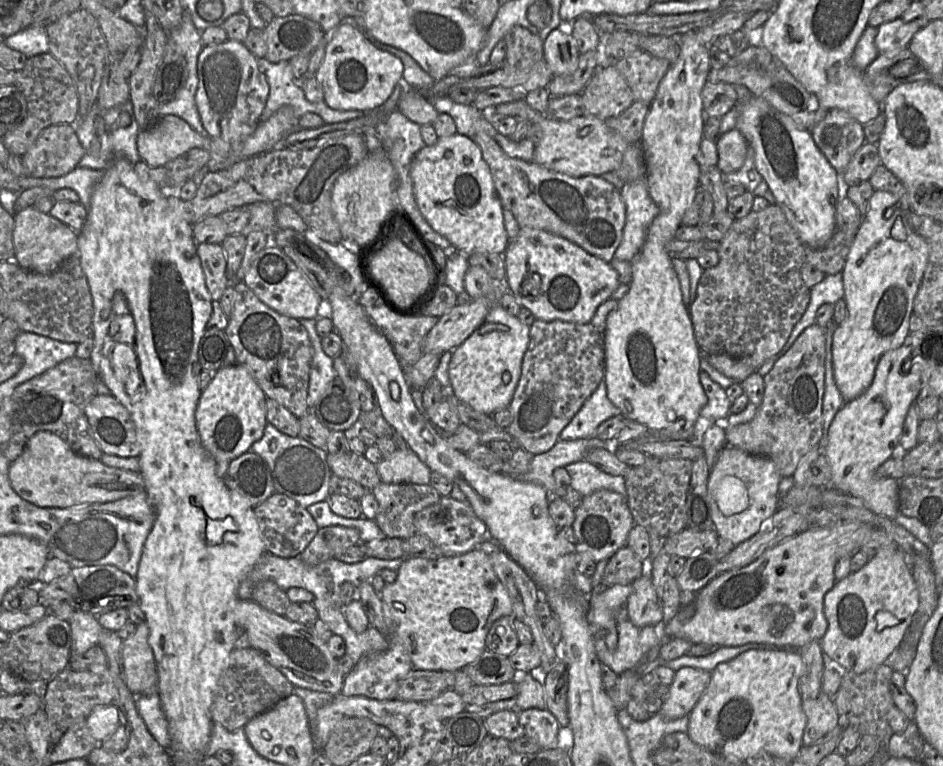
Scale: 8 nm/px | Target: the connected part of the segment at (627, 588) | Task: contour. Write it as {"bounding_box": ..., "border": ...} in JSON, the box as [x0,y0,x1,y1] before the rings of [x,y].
{"bounding_box":[587,584,631,649],"border":[[[616,584],[597,594],[589,603],[587,619],[590,625],[603,631],[608,649],[617,647],[618,631],[616,613],[623,607],[631,593],[631,584]]]}

